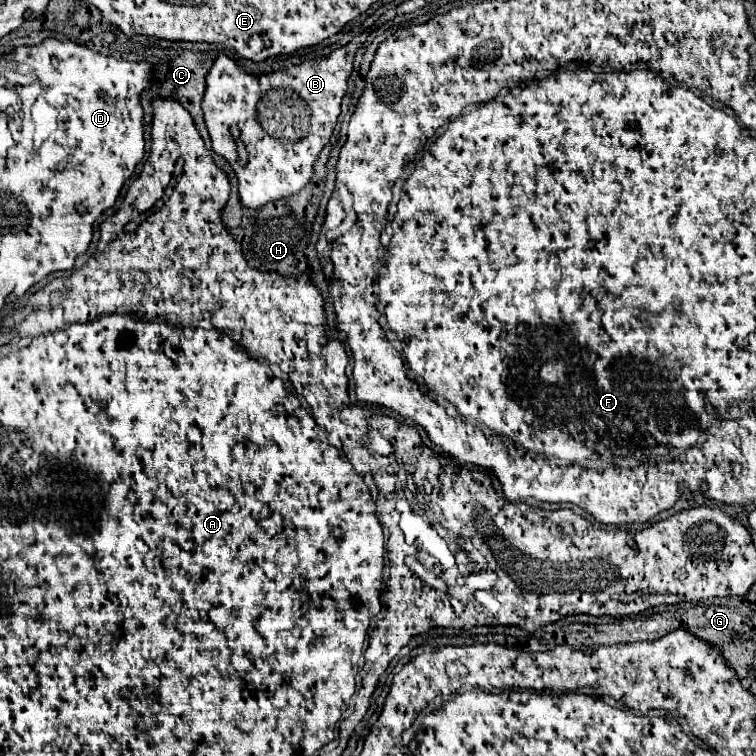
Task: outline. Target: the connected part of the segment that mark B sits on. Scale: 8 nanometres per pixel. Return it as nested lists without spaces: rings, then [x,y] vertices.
[[[339,47],[331,55],[305,61],[301,65],[277,69],[273,73],[255,77],[241,71],[233,59],[219,55],[207,75],[207,91],[203,97],[205,125],[211,135],[213,151],[229,161],[239,179],[241,205],[249,209],[259,209],[277,199],[297,193],[303,185],[309,183],[313,175],[313,165],[321,149],[329,143],[333,127],[341,113],[341,101],[347,93],[347,81],[353,71],[355,49]]]

